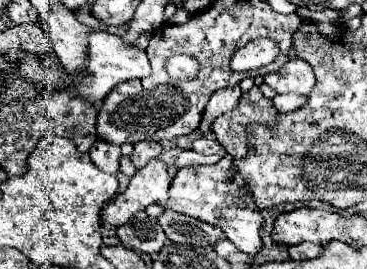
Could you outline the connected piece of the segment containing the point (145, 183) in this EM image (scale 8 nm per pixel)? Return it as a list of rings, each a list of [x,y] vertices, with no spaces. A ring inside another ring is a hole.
[[[151,159],[143,169],[139,169],[131,177],[129,187],[101,209],[101,221],[111,227],[121,227],[147,205],[151,203],[165,205],[169,199],[167,197],[169,185],[171,185],[169,167],[159,159]]]

